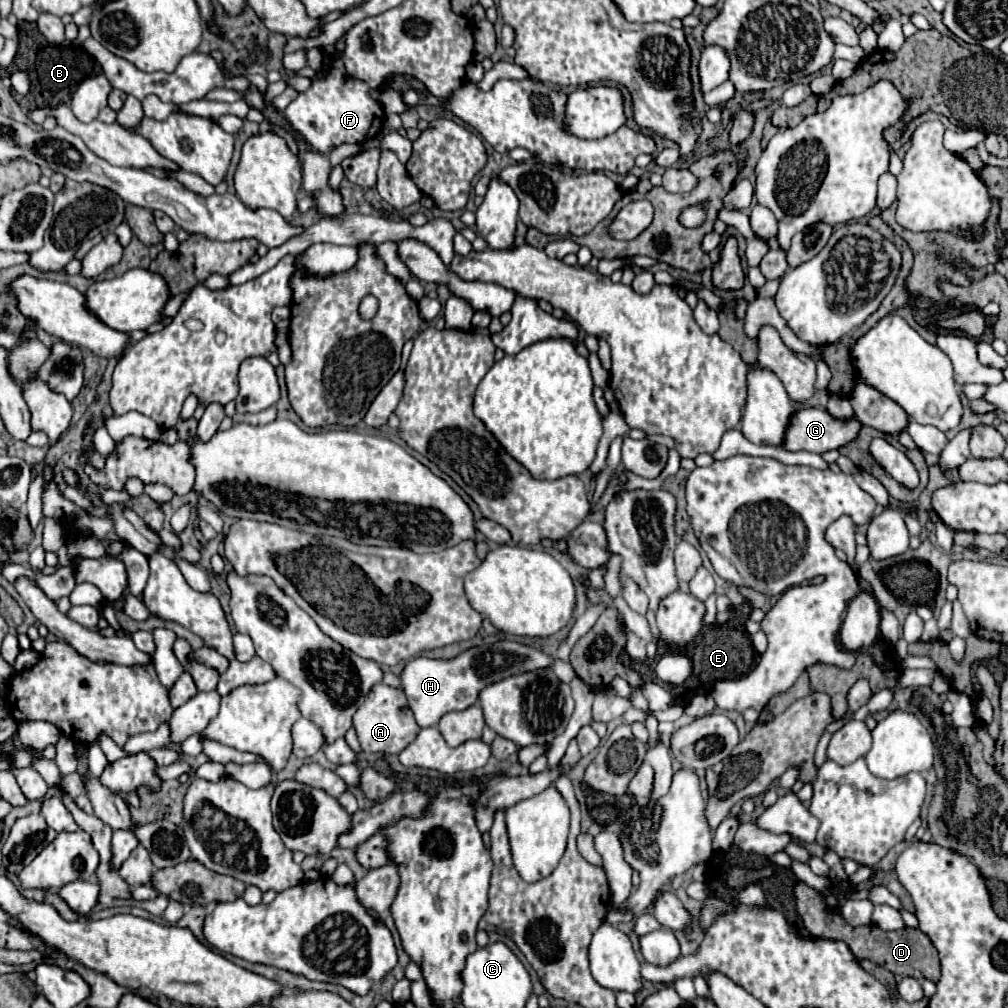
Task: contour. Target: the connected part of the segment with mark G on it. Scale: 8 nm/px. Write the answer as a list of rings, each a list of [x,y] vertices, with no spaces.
[[[798,409],[786,433],[784,449],[824,453],[854,441],[862,429],[856,417],[838,419],[826,409]]]

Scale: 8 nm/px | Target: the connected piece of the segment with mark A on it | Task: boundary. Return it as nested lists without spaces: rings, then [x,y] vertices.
[[[378,683],[370,689],[364,705],[356,711],[354,729],[358,733],[362,751],[366,751],[366,753],[400,753],[406,745],[410,745],[414,741],[420,727],[414,719],[412,709],[408,707],[404,691]]]

